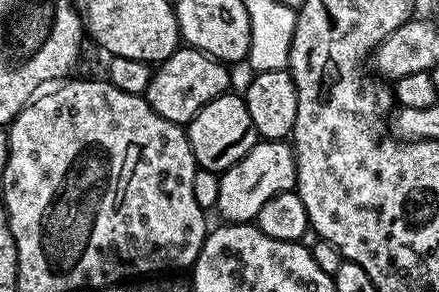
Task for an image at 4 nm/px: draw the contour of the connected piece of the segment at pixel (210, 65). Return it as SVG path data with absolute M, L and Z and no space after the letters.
M178 47L178 49L160 62L152 70L149 85L144 91L144 99L155 112L163 115L171 123L182 127L188 126L189 120L199 112L211 99L230 92L229 73L226 62L209 57L201 49Z

